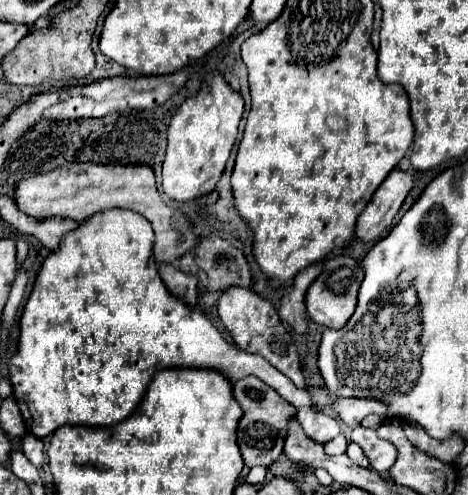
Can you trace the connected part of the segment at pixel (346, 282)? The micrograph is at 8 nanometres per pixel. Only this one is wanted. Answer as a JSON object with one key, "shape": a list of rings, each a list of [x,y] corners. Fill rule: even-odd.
{"shape":[[[338,253],[332,259],[324,261],[322,273],[316,277],[316,281],[310,285],[310,289],[306,293],[308,315],[318,325],[324,325],[328,329],[342,329],[356,309],[356,295],[358,295],[358,287],[362,283],[362,277],[364,277],[362,267],[350,255]]]}

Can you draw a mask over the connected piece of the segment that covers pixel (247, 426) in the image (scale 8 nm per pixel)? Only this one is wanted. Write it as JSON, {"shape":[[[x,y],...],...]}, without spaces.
{"shape":[[[254,375],[236,381],[232,385],[232,395],[244,411],[242,419],[238,421],[238,431],[236,431],[238,447],[244,457],[244,465],[246,467],[256,467],[256,465],[270,467],[282,455],[286,423],[288,419],[296,415],[296,409],[288,401],[284,401],[272,387],[268,387],[264,381],[260,381]]]}

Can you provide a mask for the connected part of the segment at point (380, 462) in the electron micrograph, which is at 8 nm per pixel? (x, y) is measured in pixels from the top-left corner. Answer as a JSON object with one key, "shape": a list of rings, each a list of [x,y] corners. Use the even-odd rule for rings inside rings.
{"shape":[[[358,425],[352,429],[350,439],[364,449],[366,457],[370,459],[372,469],[378,473],[388,471],[392,467],[392,463],[396,461],[396,447],[392,443],[380,439],[374,429],[366,429],[366,427]]]}

